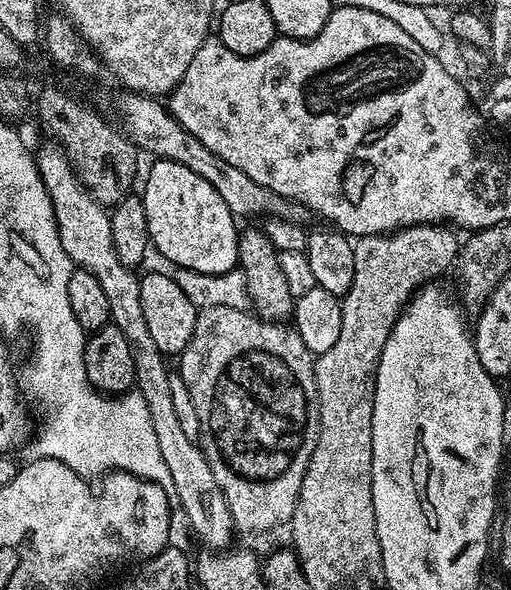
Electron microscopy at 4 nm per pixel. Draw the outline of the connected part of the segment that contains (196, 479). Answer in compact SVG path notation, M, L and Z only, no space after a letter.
M116 246L112 248L70 248L67 252L69 263L81 271L91 272L104 289L104 298L108 298L110 318L114 325L130 343L134 359L134 379L140 398L146 403L148 422L154 427L154 439L160 442L160 452L168 474L172 474L172 492L177 507L182 508L193 528L193 535L203 540L205 547L211 550L225 550L231 547L230 539L236 536L234 519L228 502L214 476L211 461L197 448L195 441L183 433L180 421L176 418L175 403L171 395L169 376L171 369L166 368L167 357L156 346L152 333L148 331L148 322L144 322L144 309L140 306L139 277L116 258Z

